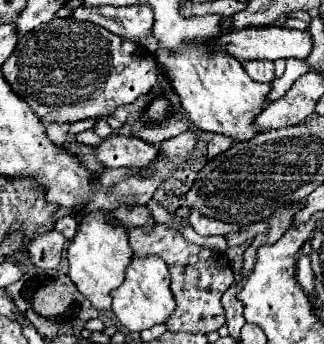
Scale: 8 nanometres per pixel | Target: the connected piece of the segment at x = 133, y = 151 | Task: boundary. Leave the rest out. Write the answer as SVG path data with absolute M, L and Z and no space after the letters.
M110 135L92 149L98 161L108 169L114 169L114 167L142 169L158 155L154 145L138 137L126 137L126 135Z

